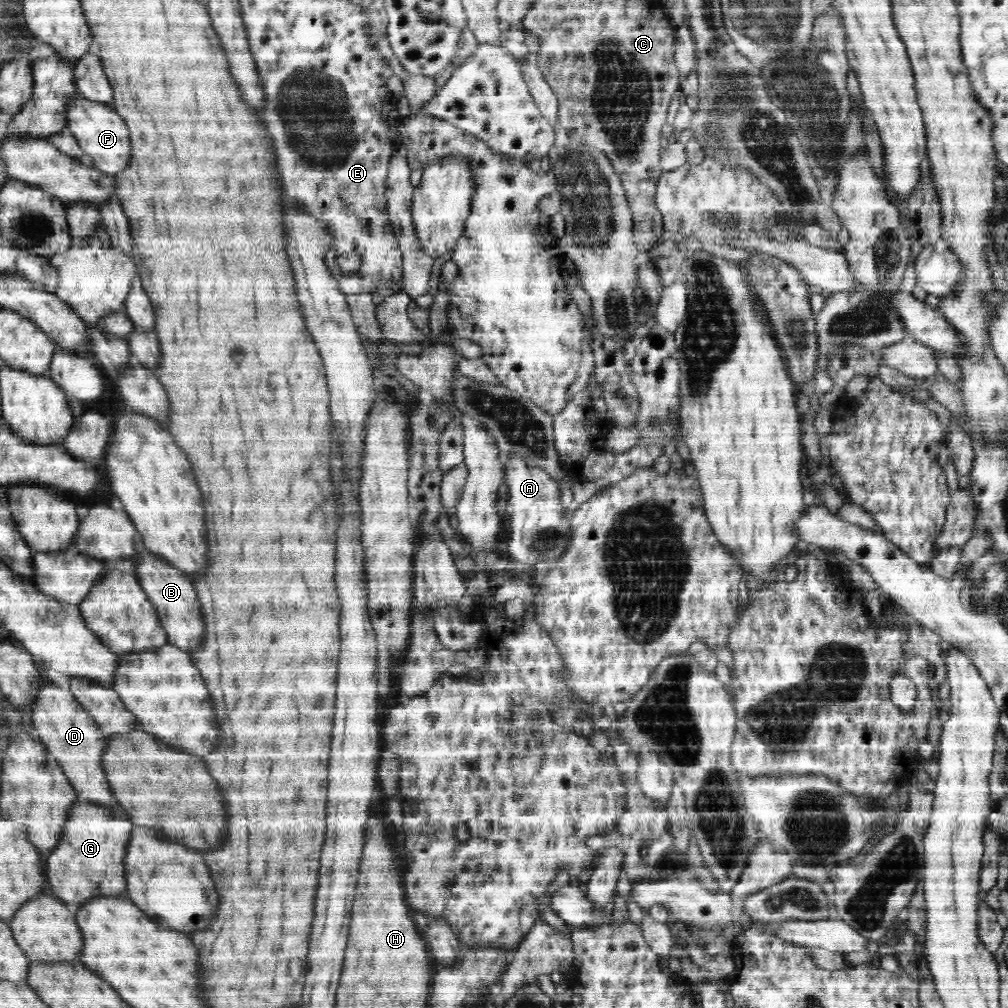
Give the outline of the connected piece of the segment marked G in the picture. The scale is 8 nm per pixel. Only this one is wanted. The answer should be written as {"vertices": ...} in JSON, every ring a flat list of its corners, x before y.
{"vertices":[[78,799,69,808,65,823,60,842,46,860,52,894,62,902,72,904,84,904,94,896,128,898,123,860,134,828,133,822,124,813,115,814,107,806]]}

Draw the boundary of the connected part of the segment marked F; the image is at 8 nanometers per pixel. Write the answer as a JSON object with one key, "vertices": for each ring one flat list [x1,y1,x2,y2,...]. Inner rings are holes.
{"vertices":[[84,97,71,100,67,112,67,127,78,141,84,154,92,157,93,166,107,175,123,171,130,162,130,140,124,120,109,104,97,103]]}

